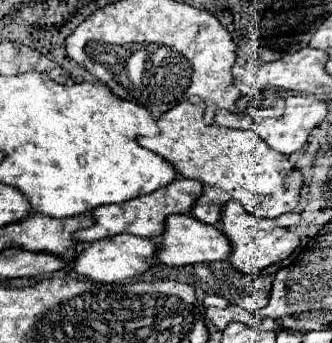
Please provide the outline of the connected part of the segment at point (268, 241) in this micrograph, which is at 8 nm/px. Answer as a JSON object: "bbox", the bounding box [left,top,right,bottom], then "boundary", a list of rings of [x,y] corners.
{"bbox":[221,200,299,274],"boundary":[[[235,200],[227,202],[221,210],[221,232],[227,236],[231,242],[231,256],[229,262],[235,270],[247,272],[247,274],[257,274],[269,264],[281,262],[291,256],[291,252],[299,246],[299,236],[287,228],[279,228],[273,220],[269,218],[259,218],[253,214],[247,214],[243,206]]]}

